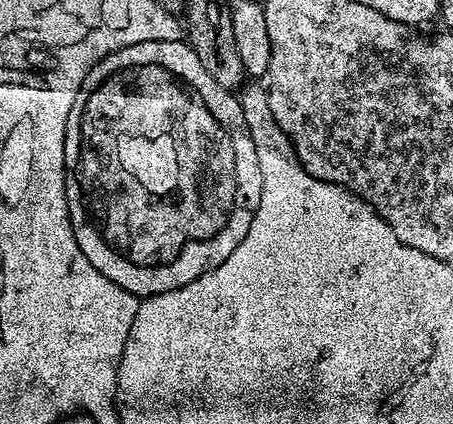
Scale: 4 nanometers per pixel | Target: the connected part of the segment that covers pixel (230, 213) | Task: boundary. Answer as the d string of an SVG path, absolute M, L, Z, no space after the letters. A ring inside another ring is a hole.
M185 40L145 41L108 55L87 75L80 113L81 109L82 126L78 129L78 137L82 142L78 145L78 162L75 165L73 162L72 172L66 178L66 198L80 251L84 251L88 263L92 263L100 275L112 279L112 283L124 287L124 291L133 293L135 297L145 299L164 291L176 291L200 279L200 275L220 267L220 263L240 247L244 235L248 235L248 227L252 227L254 212L260 203L262 180L256 147L250 138L241 100L231 90L220 87L220 83L204 71L200 59L196 59L196 51Z

